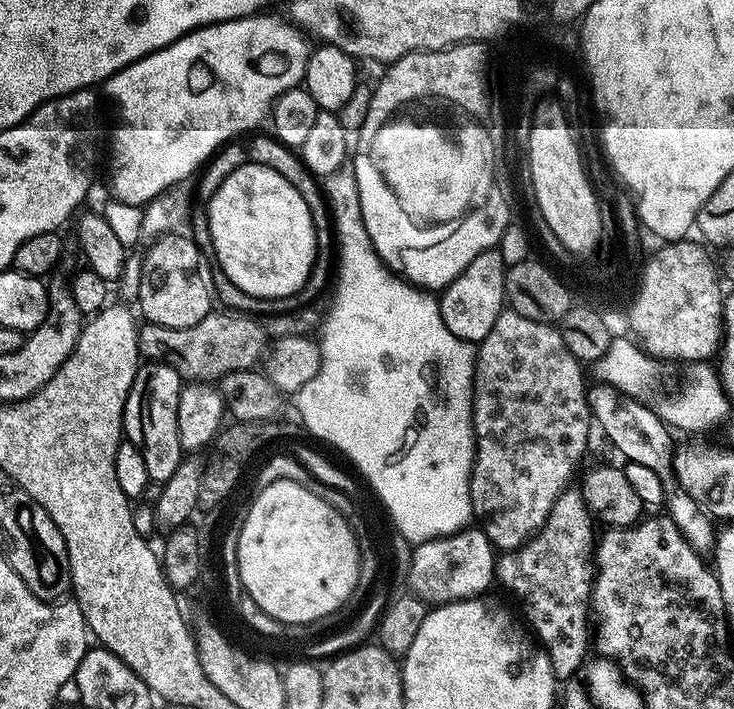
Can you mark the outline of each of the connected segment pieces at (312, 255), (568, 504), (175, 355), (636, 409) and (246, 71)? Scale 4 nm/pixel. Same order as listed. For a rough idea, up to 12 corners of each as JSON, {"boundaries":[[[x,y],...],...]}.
{"boundaries":[[[270,165],[238,166],[206,208],[215,263],[285,299],[316,227]],[[566,490],[498,560],[557,681],[590,648],[594,517]],[[213,310],[202,322],[139,325],[140,355],[188,382],[265,359],[259,319]],[[619,387],[588,388],[593,421],[625,461],[662,478],[667,515],[696,552],[718,528],[672,470],[673,433]],[[207,24],[106,81],[147,206],[304,79],[305,33]]]}

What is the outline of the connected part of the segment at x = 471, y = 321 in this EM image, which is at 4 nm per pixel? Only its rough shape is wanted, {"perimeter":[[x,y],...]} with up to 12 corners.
{"perimeter":[[500,251],[478,254],[439,293],[446,330],[484,340],[506,308]]}

